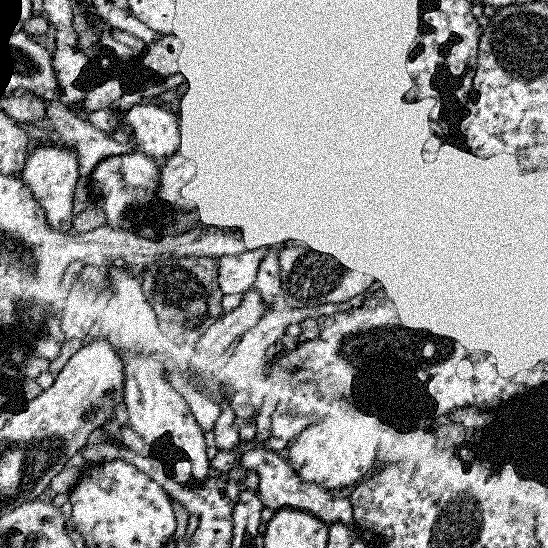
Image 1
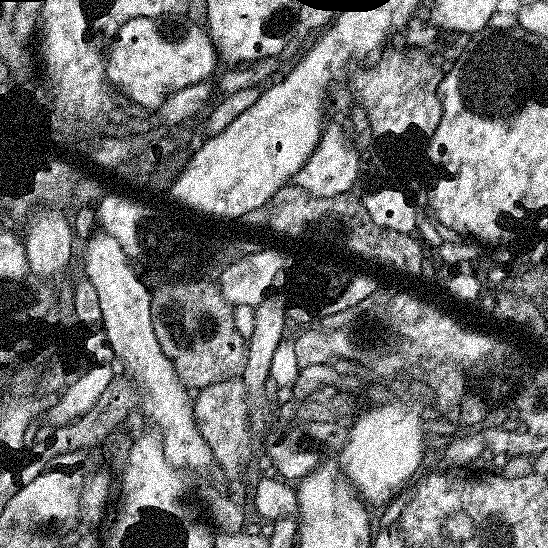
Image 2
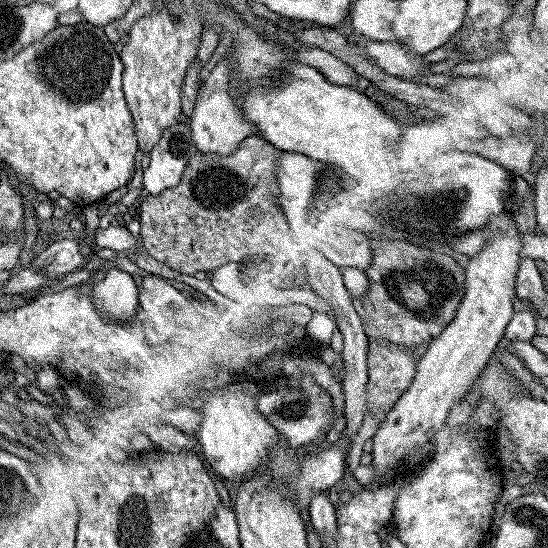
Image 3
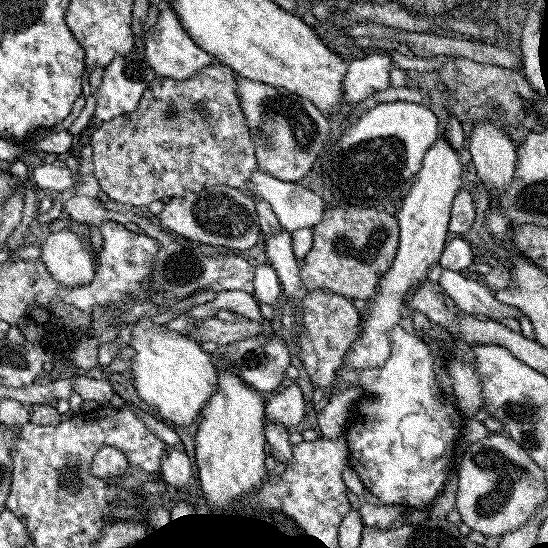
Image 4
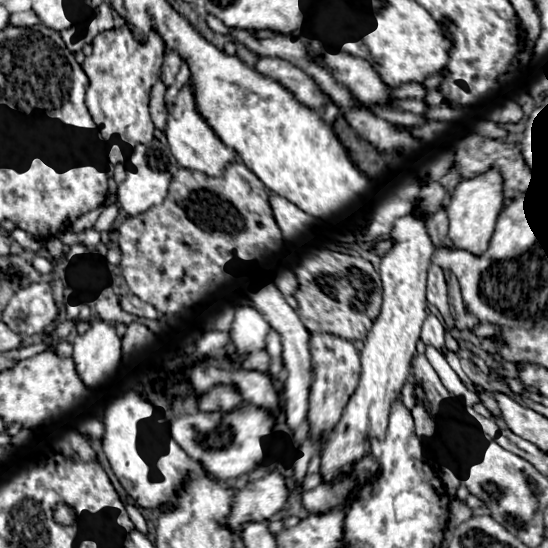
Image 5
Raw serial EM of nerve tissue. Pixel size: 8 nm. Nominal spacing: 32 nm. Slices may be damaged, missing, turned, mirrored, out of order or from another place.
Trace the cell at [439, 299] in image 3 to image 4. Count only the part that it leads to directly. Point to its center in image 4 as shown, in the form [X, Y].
[353, 250]

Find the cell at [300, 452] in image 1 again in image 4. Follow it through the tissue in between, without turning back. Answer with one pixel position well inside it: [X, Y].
[171, 373]

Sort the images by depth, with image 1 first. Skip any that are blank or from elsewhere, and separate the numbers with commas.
1, 3, 5, 2, 4

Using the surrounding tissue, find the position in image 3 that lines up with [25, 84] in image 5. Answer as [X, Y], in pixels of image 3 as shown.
[71, 76]

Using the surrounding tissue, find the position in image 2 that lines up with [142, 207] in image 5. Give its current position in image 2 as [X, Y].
[395, 226]

